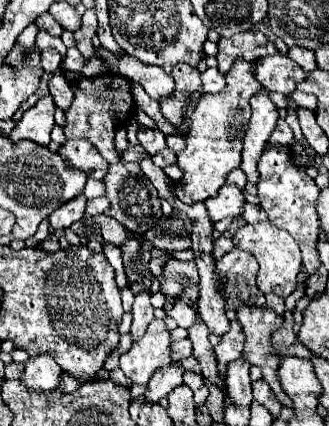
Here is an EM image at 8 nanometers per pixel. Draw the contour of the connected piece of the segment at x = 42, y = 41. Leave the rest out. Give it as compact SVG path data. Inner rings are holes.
M38 34L38 36L36 36L36 48L38 48L40 52L44 52L44 50L48 50L48 48L54 48L54 50L58 50L62 56L66 56L66 46L62 44L62 40L60 40L60 38L54 38L54 36L50 36L50 34Z

